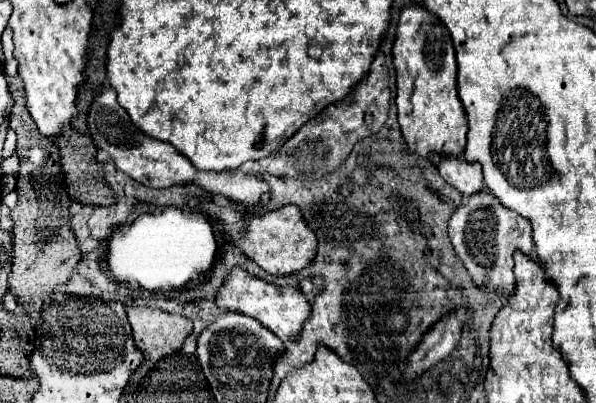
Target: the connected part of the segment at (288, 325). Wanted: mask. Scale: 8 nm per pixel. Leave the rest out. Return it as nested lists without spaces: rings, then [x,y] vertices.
[[[239,266],[233,268],[233,272],[227,276],[215,302],[217,302],[217,306],[221,306],[225,310],[241,312],[241,314],[247,314],[247,316],[259,320],[265,328],[269,328],[283,342],[295,340],[295,336],[299,336],[299,332],[303,330],[305,320],[311,316],[311,304],[301,290],[291,288],[291,286],[277,290],[273,284],[251,276],[249,272],[241,270]]]

